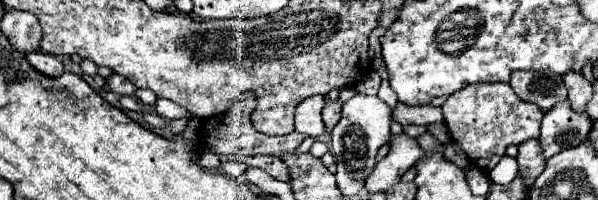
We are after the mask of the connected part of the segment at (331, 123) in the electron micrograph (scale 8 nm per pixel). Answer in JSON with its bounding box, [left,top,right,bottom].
[322,101,340,133]

